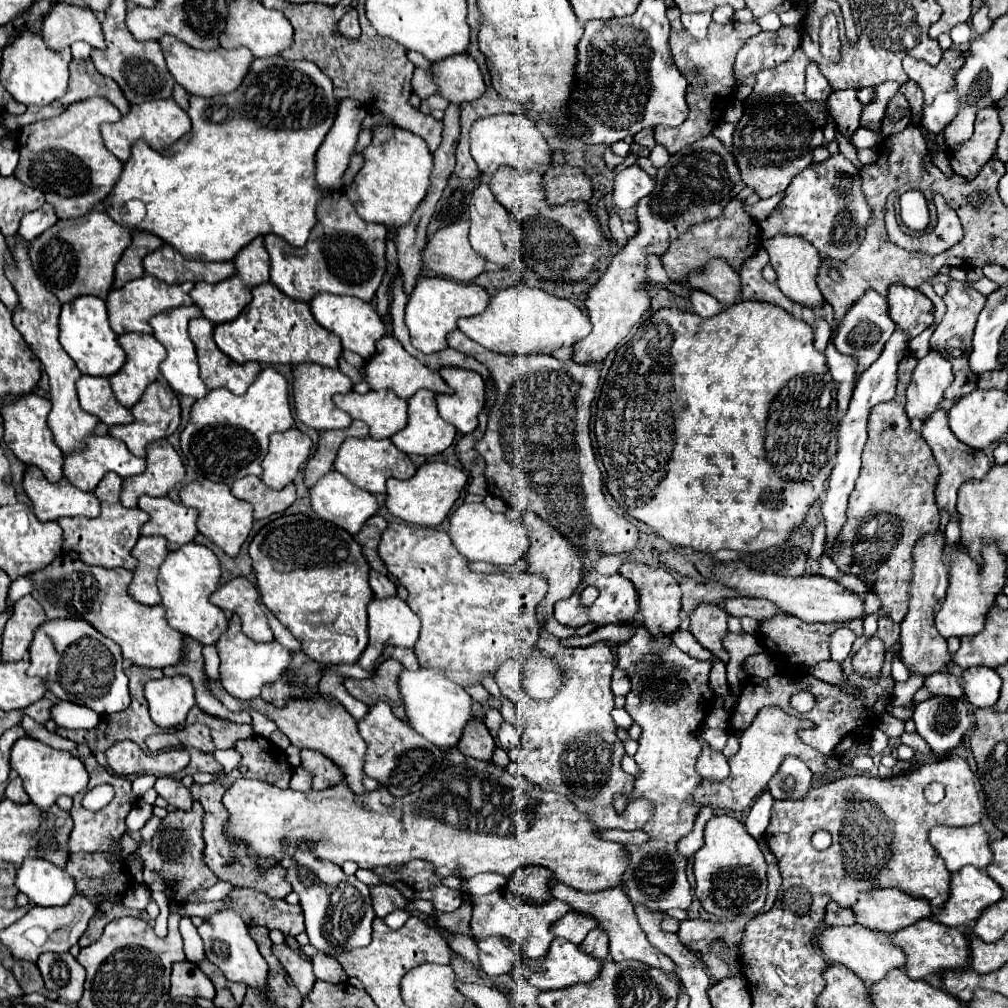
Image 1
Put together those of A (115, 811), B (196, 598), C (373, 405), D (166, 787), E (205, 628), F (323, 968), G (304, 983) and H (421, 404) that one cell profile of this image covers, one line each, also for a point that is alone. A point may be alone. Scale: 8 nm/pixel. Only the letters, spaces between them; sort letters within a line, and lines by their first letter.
A
B E
C
D
F
G
H

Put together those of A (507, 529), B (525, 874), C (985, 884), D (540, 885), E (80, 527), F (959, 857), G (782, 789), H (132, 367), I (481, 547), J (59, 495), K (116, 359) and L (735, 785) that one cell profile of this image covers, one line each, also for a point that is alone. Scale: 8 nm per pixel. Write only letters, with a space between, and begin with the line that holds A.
A I
B D
C
E
F
G
H
J
K
L

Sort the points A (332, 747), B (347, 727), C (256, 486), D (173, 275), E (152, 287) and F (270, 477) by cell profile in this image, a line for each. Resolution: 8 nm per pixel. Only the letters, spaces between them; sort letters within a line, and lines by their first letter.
A B
C
D
E
F

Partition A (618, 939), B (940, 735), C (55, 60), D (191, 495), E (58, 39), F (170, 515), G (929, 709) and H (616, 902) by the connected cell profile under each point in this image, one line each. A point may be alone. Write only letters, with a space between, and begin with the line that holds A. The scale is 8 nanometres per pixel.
A H
B G
C
D
E
F

